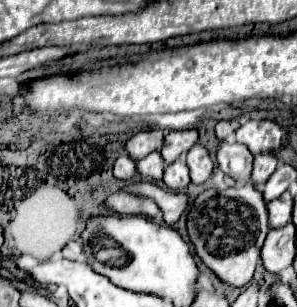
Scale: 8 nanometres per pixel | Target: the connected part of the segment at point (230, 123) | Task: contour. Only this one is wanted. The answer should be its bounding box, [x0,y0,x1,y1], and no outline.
[216,120,240,140]

